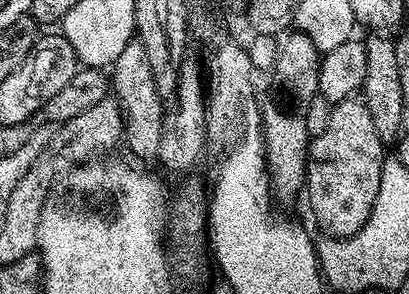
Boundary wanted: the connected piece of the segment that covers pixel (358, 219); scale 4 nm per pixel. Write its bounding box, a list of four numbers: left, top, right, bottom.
[306,96,386,240]

